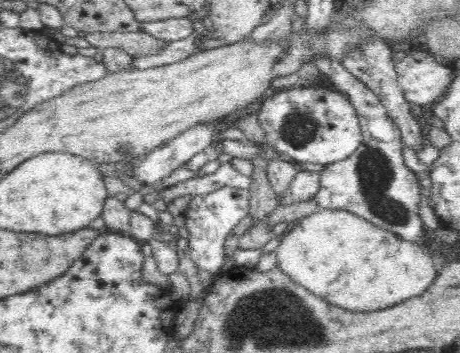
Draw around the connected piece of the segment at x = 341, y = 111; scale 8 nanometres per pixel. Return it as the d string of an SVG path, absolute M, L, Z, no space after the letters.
M297 84L288 90L272 91L263 98L258 107L258 120L264 131L264 141L293 163L309 162L324 166L349 157L361 145L363 137L357 110L348 96L337 89L316 85L305 88Z

